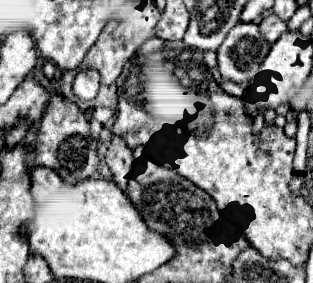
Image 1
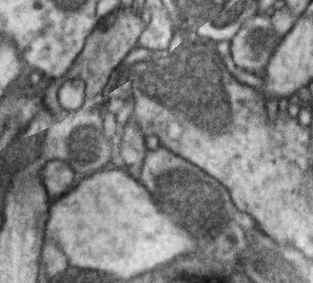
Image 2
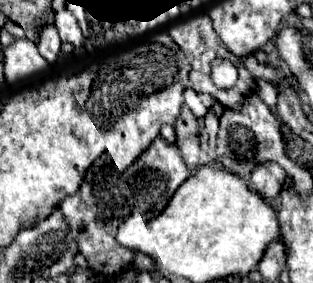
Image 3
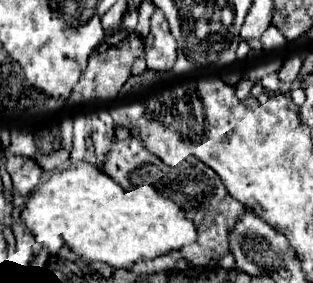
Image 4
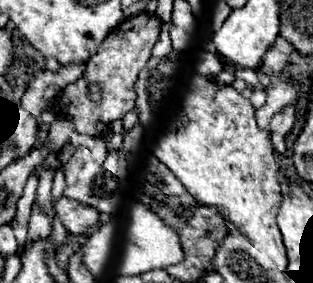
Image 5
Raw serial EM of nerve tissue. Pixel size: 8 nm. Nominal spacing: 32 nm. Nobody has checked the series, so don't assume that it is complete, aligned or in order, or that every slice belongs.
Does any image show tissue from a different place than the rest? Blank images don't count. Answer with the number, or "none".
none

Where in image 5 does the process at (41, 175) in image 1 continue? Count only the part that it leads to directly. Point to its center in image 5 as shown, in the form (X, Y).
(78, 218)

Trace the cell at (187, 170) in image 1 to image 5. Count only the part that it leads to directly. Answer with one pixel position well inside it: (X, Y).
(204, 133)

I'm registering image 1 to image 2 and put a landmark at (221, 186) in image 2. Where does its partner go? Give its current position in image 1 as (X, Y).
(207, 195)

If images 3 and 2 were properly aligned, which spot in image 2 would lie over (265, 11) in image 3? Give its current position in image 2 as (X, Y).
(28, 34)

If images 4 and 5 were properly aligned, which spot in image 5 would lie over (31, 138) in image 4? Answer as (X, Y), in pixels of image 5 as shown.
(89, 185)

